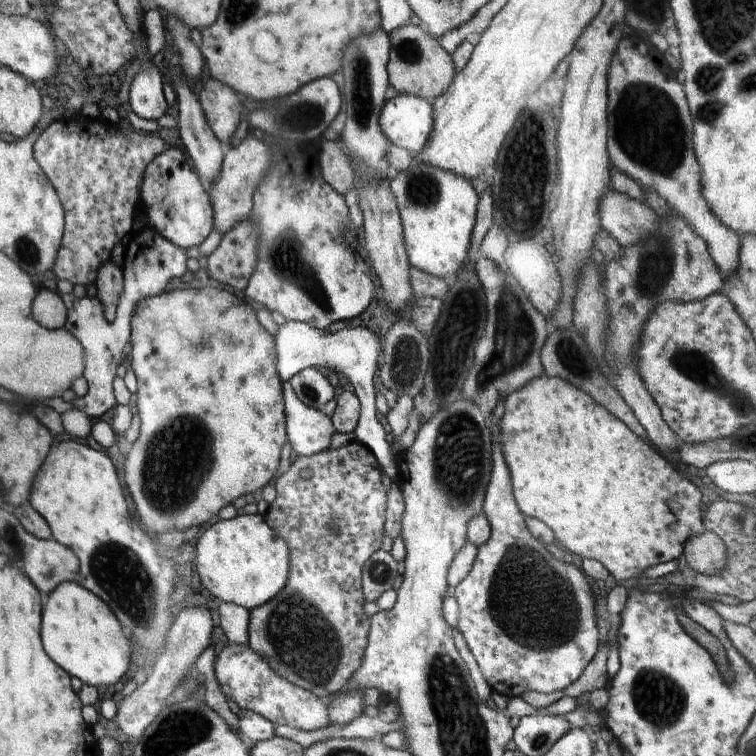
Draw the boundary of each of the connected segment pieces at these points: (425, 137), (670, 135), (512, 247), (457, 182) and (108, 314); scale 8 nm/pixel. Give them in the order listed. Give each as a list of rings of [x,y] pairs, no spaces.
[[[400,94],[386,99],[378,112],[378,128],[390,144],[400,146],[412,154],[428,148],[434,132],[433,102],[418,96]]]
[[[639,33],[622,35],[609,68],[607,150],[612,166],[636,180],[644,190],[656,192],[682,214],[686,224],[706,242],[708,252],[726,284],[740,266],[741,238],[726,228],[702,196],[702,168],[692,144],[692,118],[682,84],[664,53]]]
[[[522,238],[522,240],[508,242],[508,248],[505,250],[505,263],[534,308],[547,320],[550,319],[556,312],[560,296],[562,296],[562,280],[560,280],[554,257],[550,255],[544,245],[536,243],[534,239]]]
[[[414,156],[410,166],[392,178],[390,188],[401,216],[409,264],[441,279],[453,278],[468,256],[479,202],[470,180]]]
[[[106,262],[98,268],[95,285],[97,297],[104,308],[104,318],[112,322],[116,318],[116,304],[124,290],[123,270],[112,262]]]

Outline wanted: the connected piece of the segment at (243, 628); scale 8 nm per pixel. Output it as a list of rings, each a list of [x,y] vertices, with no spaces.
[[[220,601],[218,616],[220,626],[230,643],[248,646],[250,611],[243,606]]]

